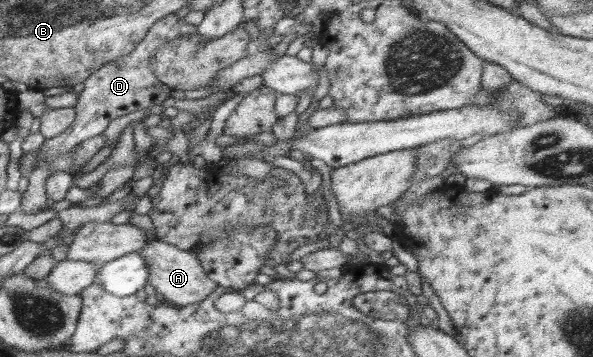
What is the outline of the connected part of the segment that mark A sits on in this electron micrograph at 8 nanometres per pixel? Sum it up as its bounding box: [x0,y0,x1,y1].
[138,239,217,307]

